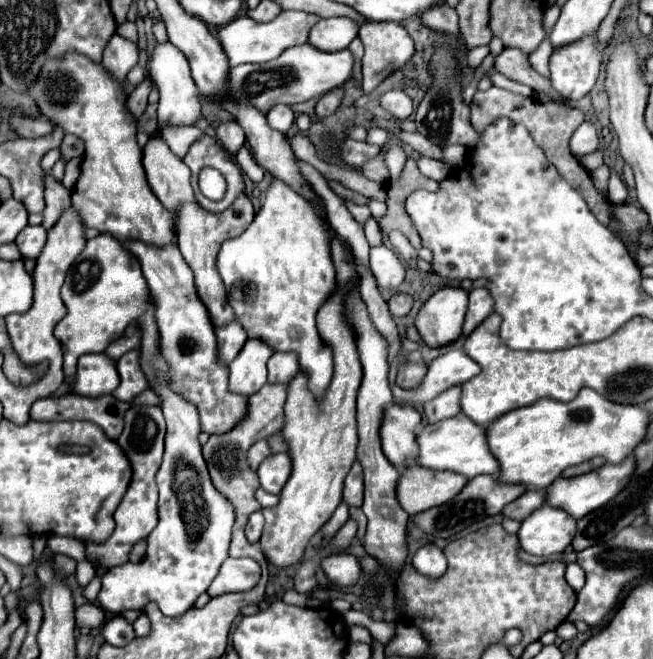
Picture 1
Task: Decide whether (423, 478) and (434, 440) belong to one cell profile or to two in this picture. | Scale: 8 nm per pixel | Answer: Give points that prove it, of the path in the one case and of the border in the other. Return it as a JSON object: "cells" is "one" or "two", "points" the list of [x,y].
{"cells":"two","points":[[412,463],[418,466],[418,468],[432,469],[434,472],[459,473],[459,475],[465,476],[466,478],[468,478],[468,480]]}

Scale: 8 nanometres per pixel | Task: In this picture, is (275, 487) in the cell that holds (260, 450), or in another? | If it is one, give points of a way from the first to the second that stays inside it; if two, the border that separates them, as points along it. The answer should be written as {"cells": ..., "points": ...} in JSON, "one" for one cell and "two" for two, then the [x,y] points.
{"cells":"two","points":[[257,472],[259,465],[261,465],[261,463],[267,457],[269,457],[269,455],[272,454]]}

